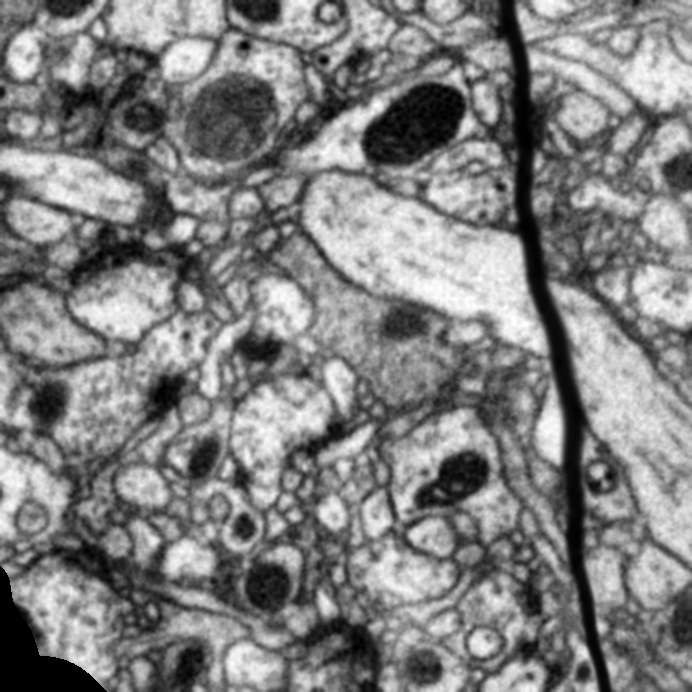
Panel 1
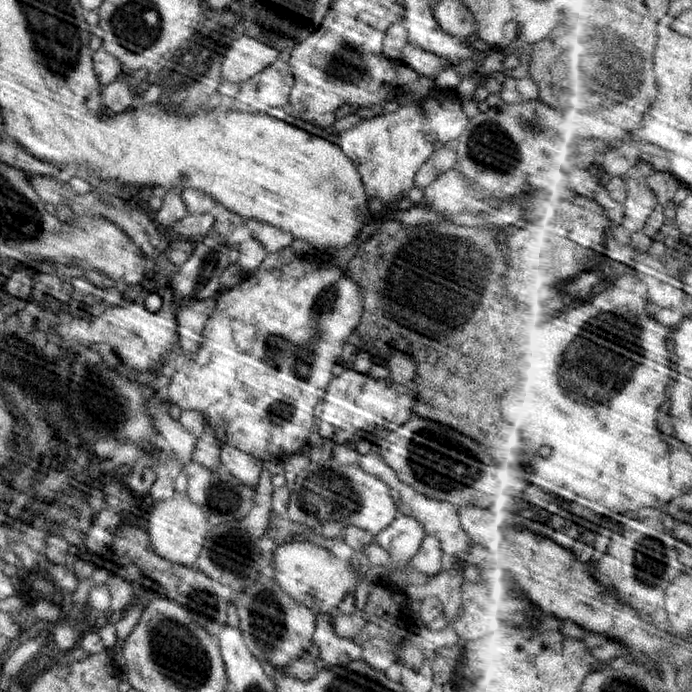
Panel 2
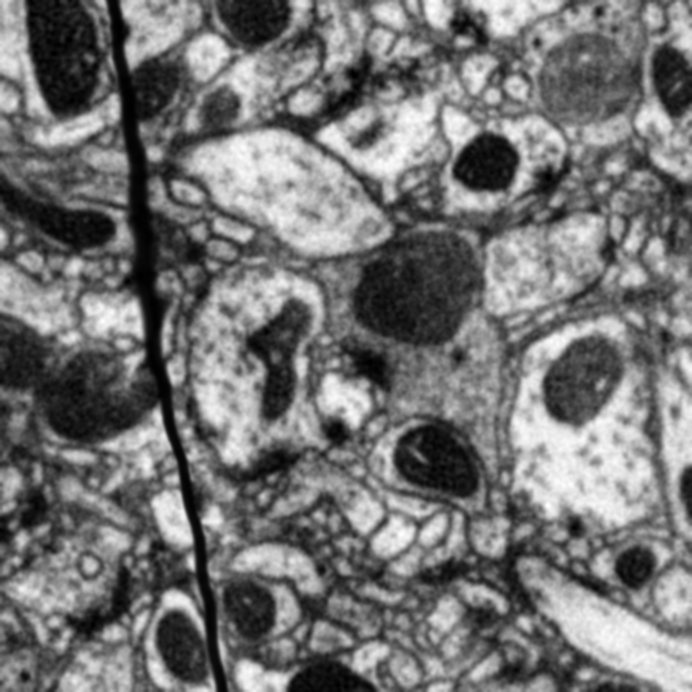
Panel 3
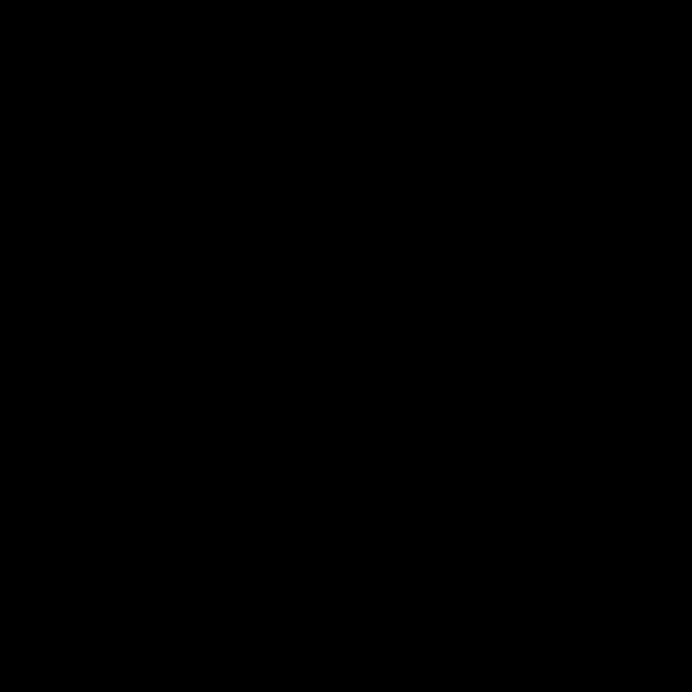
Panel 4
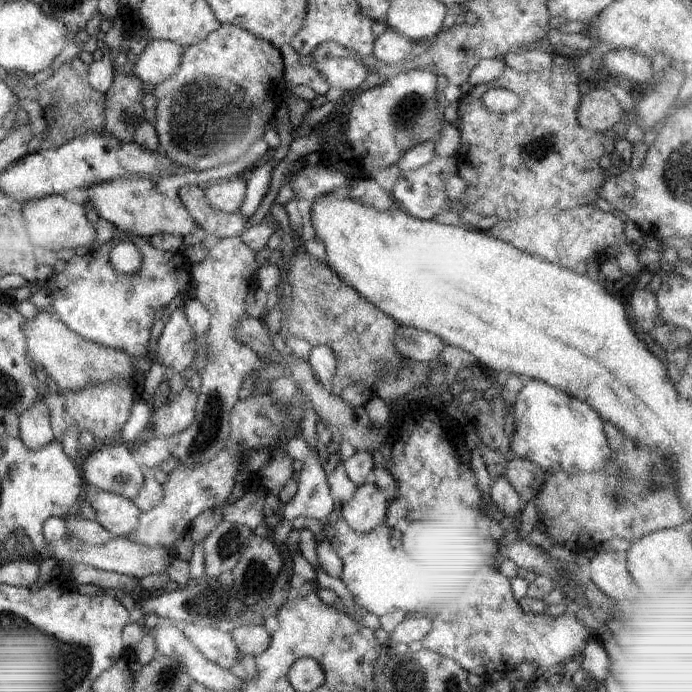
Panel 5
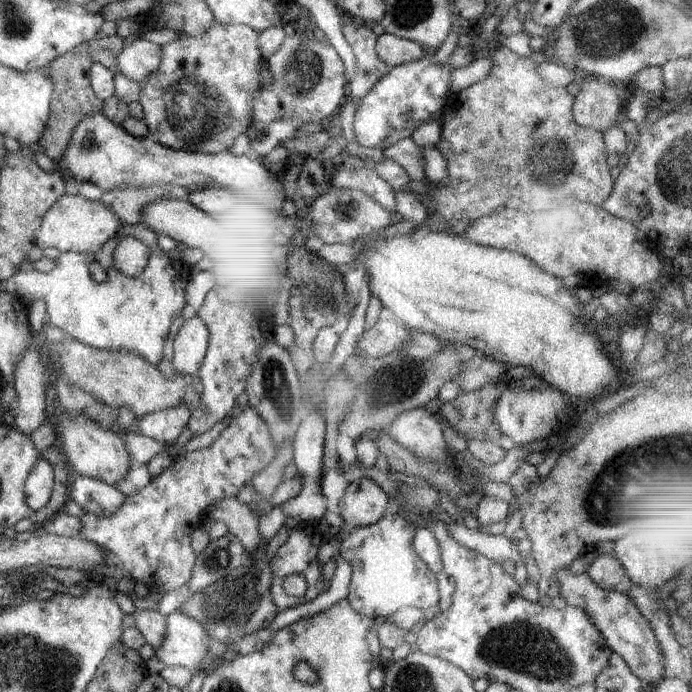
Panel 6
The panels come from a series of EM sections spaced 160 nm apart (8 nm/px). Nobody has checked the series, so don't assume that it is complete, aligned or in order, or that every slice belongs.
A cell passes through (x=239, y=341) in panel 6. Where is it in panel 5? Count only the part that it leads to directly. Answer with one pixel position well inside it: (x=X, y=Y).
(x=220, y=281)

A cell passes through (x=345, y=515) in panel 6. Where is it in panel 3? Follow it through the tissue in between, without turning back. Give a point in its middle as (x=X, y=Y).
(x=308, y=481)

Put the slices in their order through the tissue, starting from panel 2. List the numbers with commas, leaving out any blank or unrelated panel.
2, 3, 1, 5, 6

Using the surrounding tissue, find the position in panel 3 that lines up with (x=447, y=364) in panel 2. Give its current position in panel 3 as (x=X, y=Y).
(x=442, y=359)

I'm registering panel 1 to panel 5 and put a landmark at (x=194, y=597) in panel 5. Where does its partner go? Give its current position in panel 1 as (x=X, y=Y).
(x=201, y=596)

